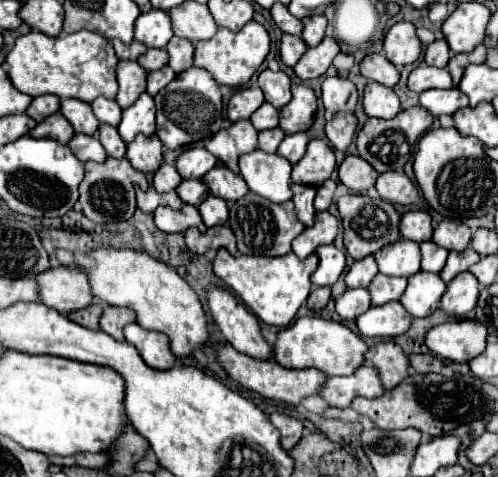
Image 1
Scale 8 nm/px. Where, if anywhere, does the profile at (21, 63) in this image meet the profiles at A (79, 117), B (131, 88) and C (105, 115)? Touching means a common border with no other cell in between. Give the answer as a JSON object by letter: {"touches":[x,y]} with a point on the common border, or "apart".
{"A":{"touches":[77,99]},"B":{"touches":[116,79]},"C":{"touches":[104,96]}}

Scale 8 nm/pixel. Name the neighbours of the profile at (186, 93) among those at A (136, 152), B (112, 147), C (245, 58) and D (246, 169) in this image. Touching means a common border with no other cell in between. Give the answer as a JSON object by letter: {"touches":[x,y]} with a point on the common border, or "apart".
{"A":{"touches":[159,139]},"B":"apart","C":{"touches":[207,71]},"D":"apart"}

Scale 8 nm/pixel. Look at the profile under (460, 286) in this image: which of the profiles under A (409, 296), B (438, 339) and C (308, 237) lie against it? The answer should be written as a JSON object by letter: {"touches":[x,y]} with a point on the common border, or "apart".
{"A":{"touches":[442,295]},"B":{"touches":[460,318]},"C":"apart"}

